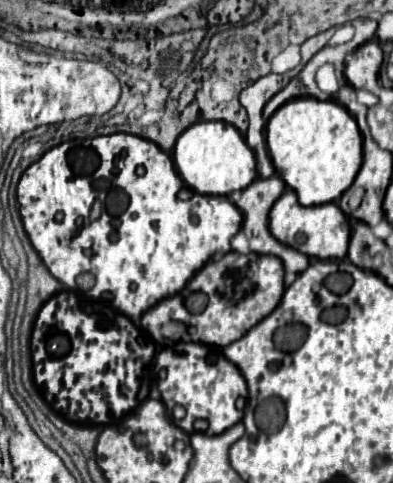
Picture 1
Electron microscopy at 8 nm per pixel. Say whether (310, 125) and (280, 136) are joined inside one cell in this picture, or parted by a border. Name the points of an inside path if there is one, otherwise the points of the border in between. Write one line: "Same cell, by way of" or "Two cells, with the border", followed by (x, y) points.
Same cell, by way of (295, 134)

